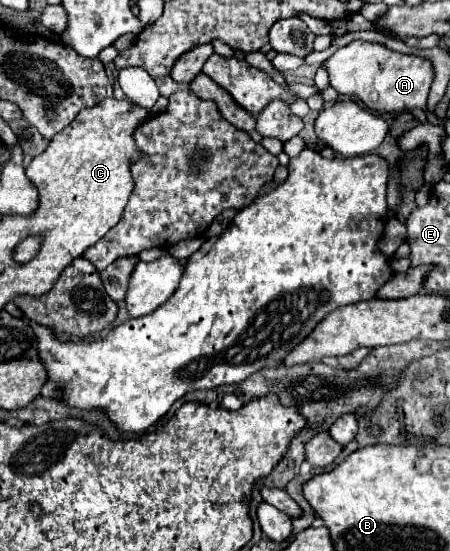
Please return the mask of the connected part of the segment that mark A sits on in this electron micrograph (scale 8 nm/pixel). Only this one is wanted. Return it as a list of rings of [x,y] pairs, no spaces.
[[[354,40],[336,50],[336,54],[326,60],[326,66],[330,74],[330,86],[336,88],[338,94],[360,98],[372,110],[392,114],[406,108],[426,110],[430,86],[434,82],[434,66],[422,56],[396,52],[380,42]]]

